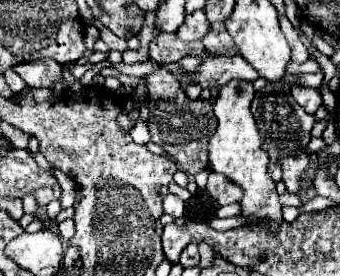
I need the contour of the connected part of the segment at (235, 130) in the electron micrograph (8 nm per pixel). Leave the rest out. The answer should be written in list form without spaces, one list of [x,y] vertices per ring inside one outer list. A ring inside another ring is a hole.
[[[231,79],[231,83],[223,85],[219,97],[215,101],[215,117],[217,117],[217,131],[209,141],[209,165],[213,171],[227,175],[231,181],[245,189],[245,197],[241,199],[243,215],[249,217],[247,223],[257,223],[265,217],[271,219],[271,227],[277,229],[281,219],[281,203],[275,191],[275,181],[267,171],[269,159],[267,153],[261,149],[261,137],[251,113],[251,101],[255,97],[255,87],[251,81]]]

